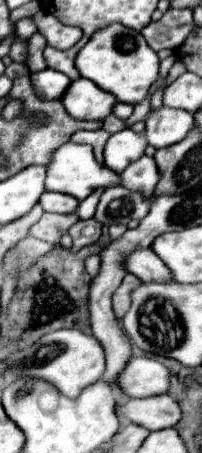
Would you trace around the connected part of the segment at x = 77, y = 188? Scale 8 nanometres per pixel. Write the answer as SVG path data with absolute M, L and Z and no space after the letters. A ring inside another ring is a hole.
M73 142L63 144L53 154L51 164L47 166L45 188L51 192L63 192L63 194L75 196L77 200L85 200L97 188L109 188L115 184L121 184L119 174L111 172L111 168L107 168L105 164L99 164L91 152L91 146L87 146L87 144L73 144Z

